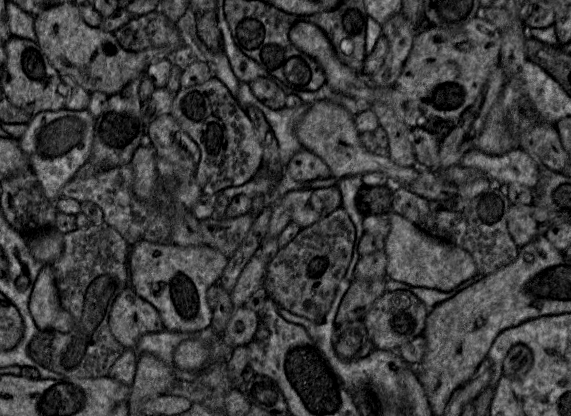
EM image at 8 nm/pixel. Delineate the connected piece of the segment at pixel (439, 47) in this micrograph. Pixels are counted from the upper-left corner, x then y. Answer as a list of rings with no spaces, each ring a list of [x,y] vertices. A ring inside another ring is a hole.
[[[476,16],[456,29],[426,27],[420,29],[394,85],[375,86],[338,58],[333,45],[318,26],[299,22],[289,31],[291,43],[313,58],[326,74],[326,83],[336,92],[353,99],[363,99],[373,105],[382,102],[390,106],[410,129],[419,122],[438,120],[453,129],[460,124],[463,113],[476,101],[496,66],[502,43],[502,32],[483,18]]]

